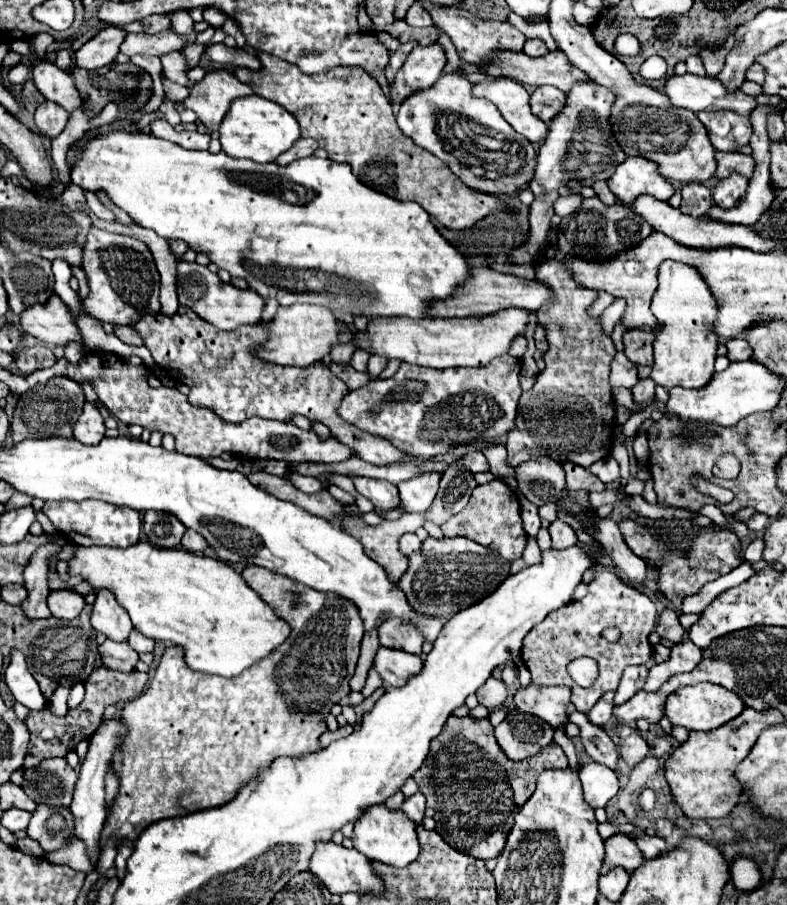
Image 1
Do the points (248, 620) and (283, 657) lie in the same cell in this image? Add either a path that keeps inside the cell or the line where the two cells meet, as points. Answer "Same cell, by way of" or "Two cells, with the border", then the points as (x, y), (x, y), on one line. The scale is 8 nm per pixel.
Two cells, with the border (260, 661), (264, 658), (267, 658), (272, 652), (274, 652), (274, 650), (277, 650), (284, 643), (284, 640), (287, 640), (289, 638), (289, 635)

